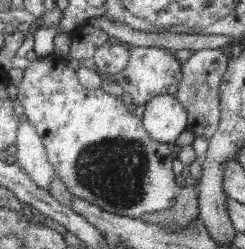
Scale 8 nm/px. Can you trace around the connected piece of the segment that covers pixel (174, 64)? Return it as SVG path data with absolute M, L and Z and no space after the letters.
M133 46L129 49L129 63L117 74L99 72L102 79L115 81L124 88L131 103L146 105L150 99L161 94L175 94L179 90L180 80L184 78L184 66L174 57L175 51L169 48Z

